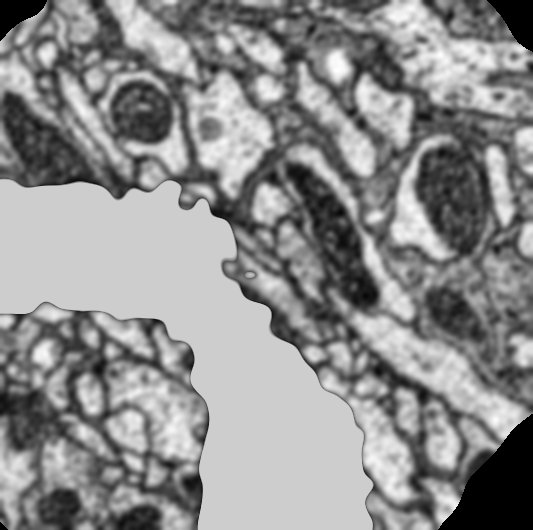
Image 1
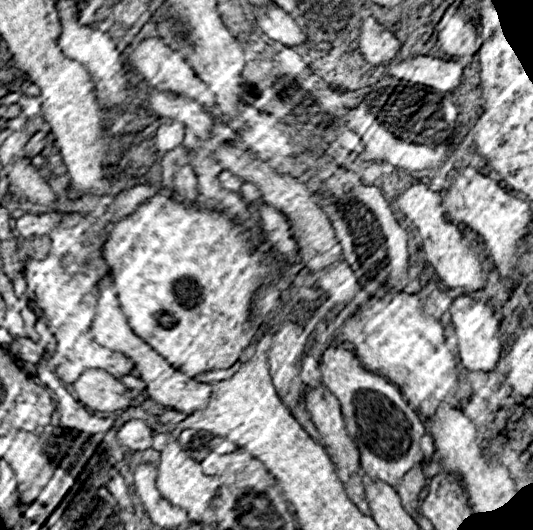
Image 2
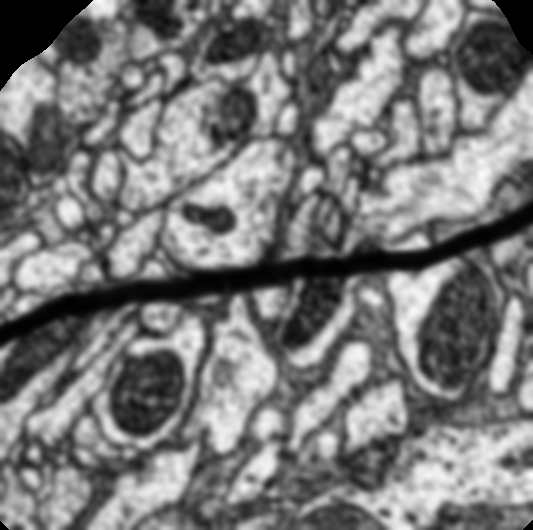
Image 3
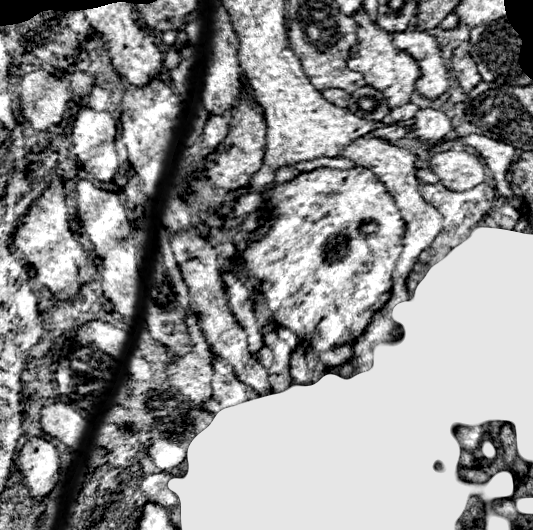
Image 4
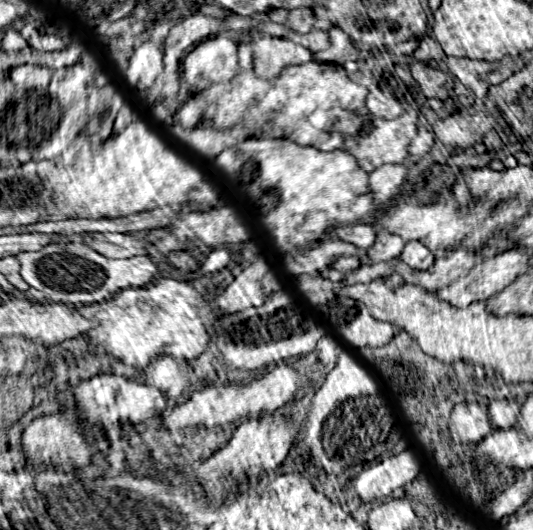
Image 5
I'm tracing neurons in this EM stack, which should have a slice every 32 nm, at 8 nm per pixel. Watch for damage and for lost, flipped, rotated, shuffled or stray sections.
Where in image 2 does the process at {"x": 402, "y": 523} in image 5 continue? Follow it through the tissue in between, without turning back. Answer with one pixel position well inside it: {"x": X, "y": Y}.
{"x": 457, "y": 37}

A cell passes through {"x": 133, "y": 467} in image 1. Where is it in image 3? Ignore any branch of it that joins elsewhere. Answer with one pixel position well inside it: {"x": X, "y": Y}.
{"x": 154, "y": 85}

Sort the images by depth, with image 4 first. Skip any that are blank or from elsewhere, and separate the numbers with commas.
4, 2, 5, 3, 1

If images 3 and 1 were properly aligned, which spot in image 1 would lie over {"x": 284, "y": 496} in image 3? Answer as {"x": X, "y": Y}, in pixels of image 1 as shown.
{"x": 292, "y": 18}

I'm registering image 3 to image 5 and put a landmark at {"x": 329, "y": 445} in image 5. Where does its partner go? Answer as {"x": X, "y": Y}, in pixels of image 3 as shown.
{"x": 443, "y": 379}

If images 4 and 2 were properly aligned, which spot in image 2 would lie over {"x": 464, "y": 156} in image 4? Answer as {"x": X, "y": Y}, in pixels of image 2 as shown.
{"x": 101, "y": 406}

